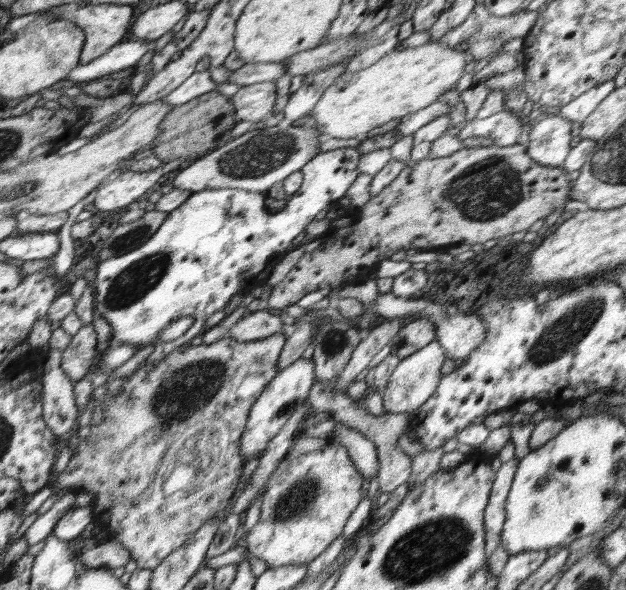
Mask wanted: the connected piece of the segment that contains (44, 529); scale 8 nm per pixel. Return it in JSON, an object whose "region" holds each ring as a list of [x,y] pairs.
{"region":[[[76,492],[65,493],[47,512],[34,518],[30,528],[24,532],[28,546],[33,546],[33,544],[37,544],[41,540],[46,540],[48,534],[52,532],[52,528],[56,525],[56,522],[66,512],[74,508],[73,503],[75,502],[75,497]]]}

